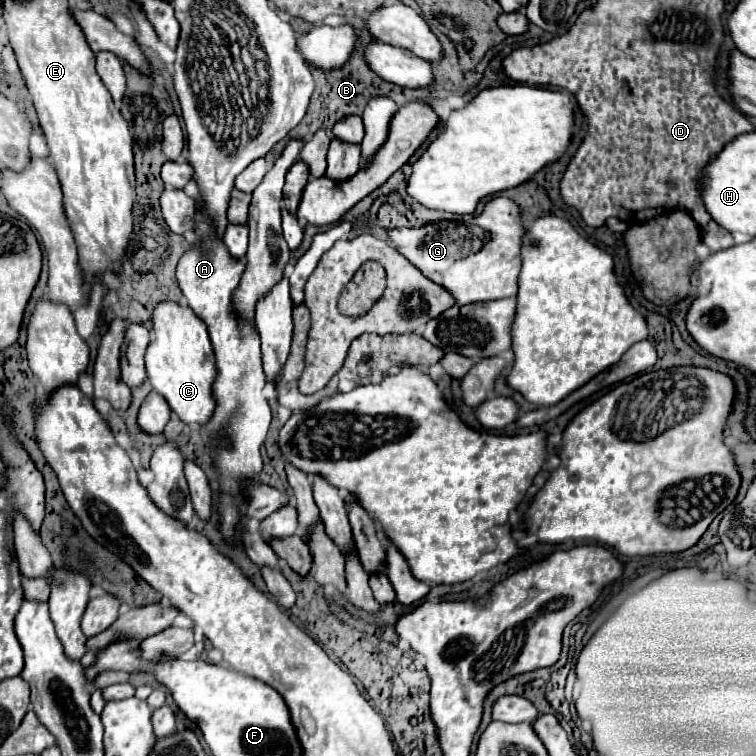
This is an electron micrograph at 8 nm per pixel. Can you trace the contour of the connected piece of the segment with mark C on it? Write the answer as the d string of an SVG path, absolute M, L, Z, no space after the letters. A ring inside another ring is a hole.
M163 302L153 312L153 340L145 354L147 376L155 392L159 392L169 408L185 424L205 426L215 412L213 382L217 376L213 346L209 346L209 334L205 322L189 308L181 308L175 302Z

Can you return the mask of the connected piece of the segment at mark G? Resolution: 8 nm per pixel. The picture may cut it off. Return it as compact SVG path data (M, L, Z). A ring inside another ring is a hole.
M493 198L475 218L405 228L405 258L429 280L445 286L457 304L509 298L517 294L525 230L519 204L509 198Z

